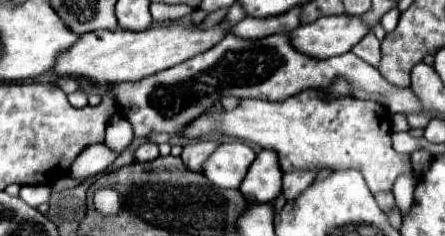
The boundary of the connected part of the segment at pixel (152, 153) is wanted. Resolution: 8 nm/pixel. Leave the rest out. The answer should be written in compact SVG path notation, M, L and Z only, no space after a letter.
M144 143L134 151L134 161L138 161L138 163L154 161L156 157L158 157L158 145L156 143Z

